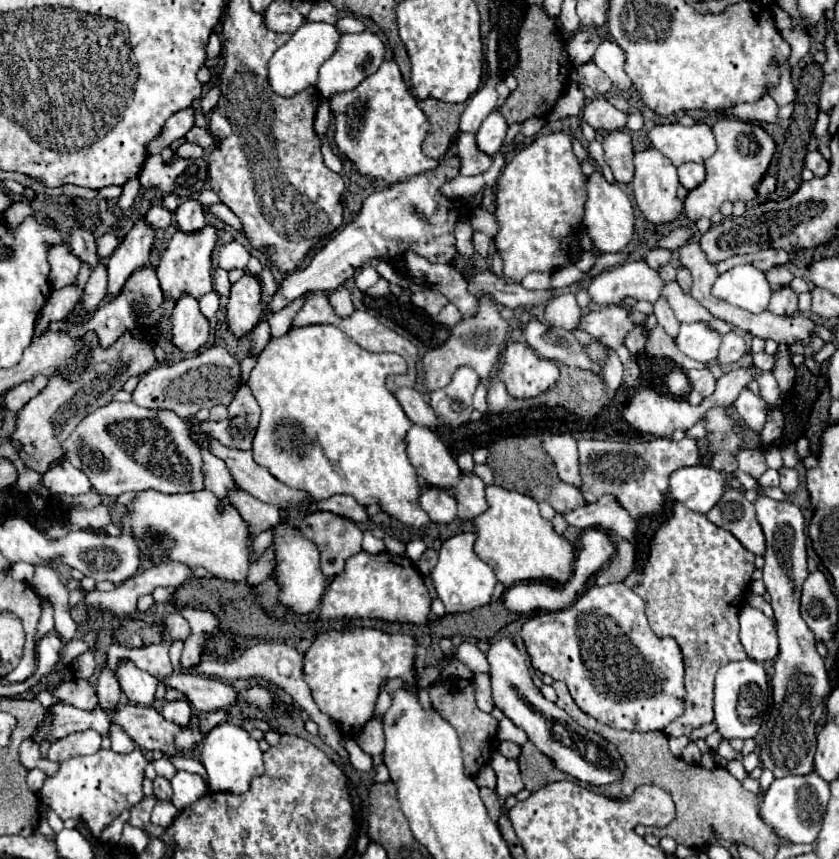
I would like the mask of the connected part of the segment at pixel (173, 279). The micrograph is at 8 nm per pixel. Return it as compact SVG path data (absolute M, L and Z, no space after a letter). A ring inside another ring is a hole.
M206 225L200 233L180 233L180 231L174 233L158 265L160 287L170 303L176 303L184 295L192 295L194 299L200 299L202 295L212 291L210 269L212 269L212 249L216 241L218 237L212 225Z

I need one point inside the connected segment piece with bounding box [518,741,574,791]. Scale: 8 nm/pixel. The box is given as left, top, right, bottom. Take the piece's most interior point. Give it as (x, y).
(537, 769)

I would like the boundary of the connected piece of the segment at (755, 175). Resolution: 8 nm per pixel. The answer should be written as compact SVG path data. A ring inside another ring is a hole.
M720 119L712 125L718 151L704 163L706 165L706 181L700 183L696 189L688 191L684 199L684 215L688 221L698 221L702 217L712 217L718 209L730 201L744 201L750 203L758 197L756 187L760 185L762 177L766 175L776 143L760 125L738 121L738 119Z

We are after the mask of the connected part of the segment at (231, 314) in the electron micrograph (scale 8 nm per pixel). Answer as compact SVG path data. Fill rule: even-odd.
M244 275L232 285L228 297L228 325L236 337L246 337L262 315L262 287L252 275Z

